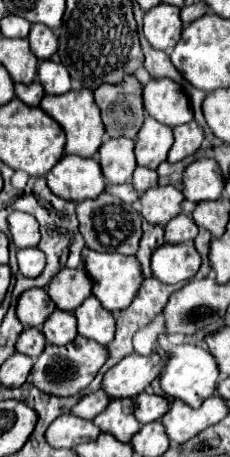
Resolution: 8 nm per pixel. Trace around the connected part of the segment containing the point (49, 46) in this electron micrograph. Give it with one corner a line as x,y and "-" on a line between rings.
32,24
28,40
38,60
48,60
56,52
56,34
44,28
44,24

